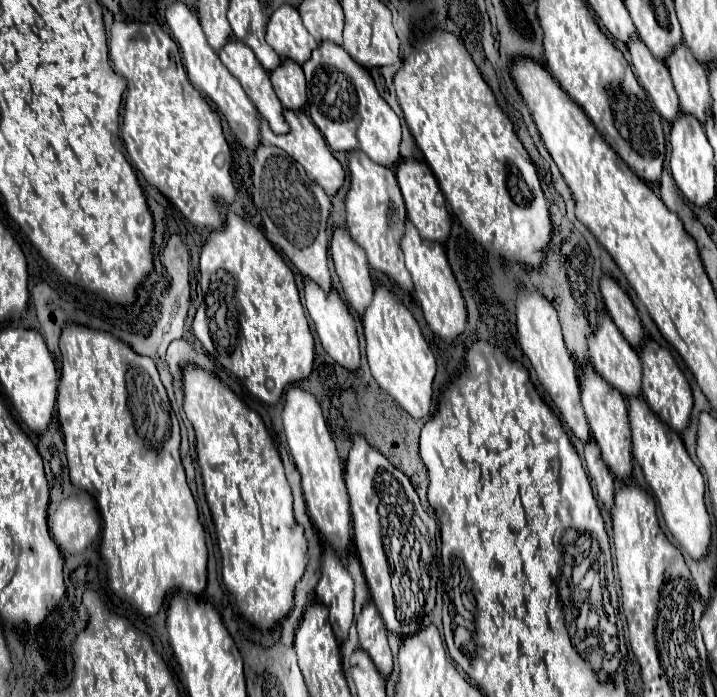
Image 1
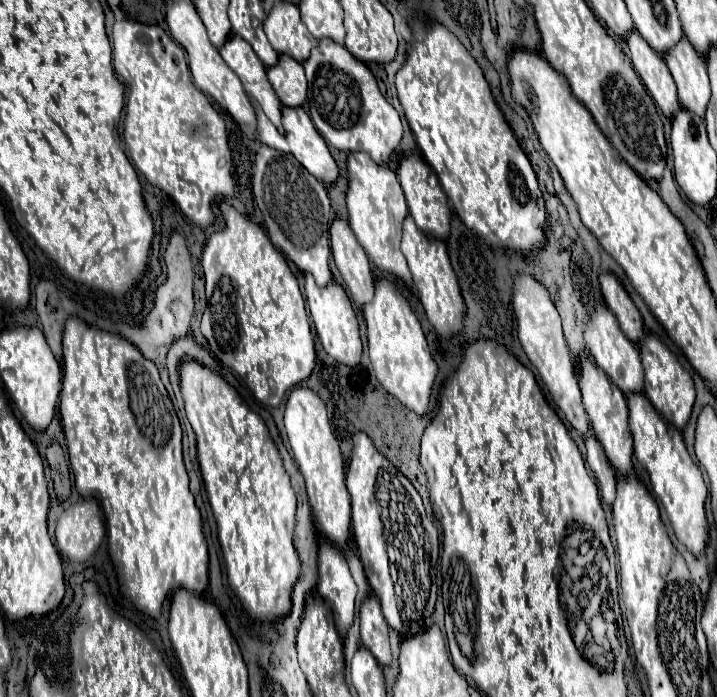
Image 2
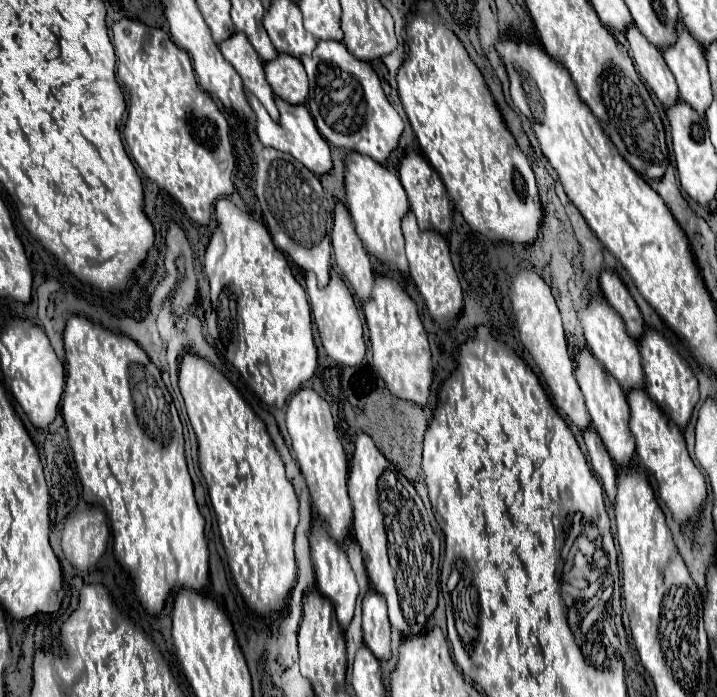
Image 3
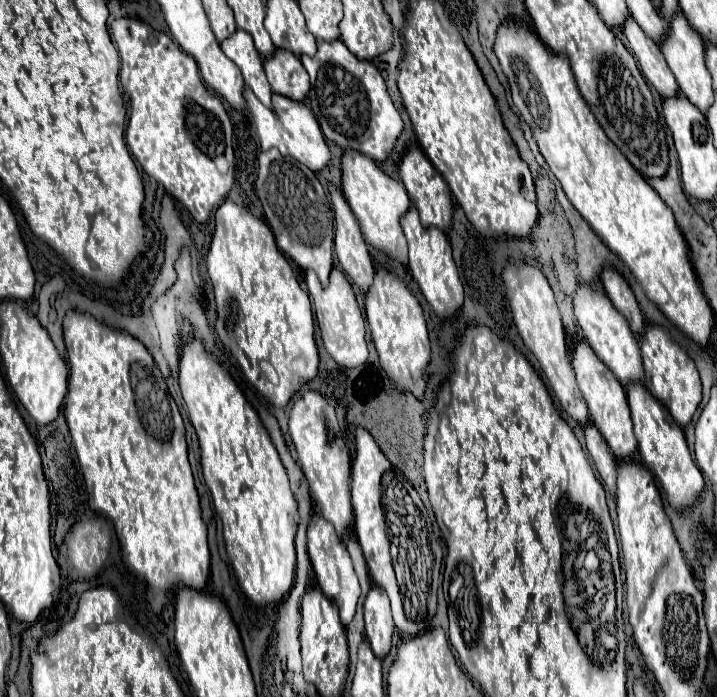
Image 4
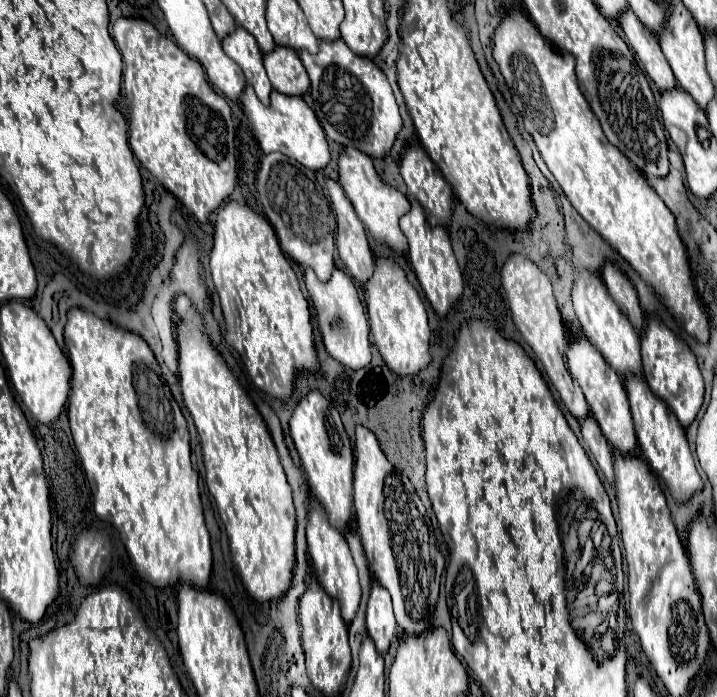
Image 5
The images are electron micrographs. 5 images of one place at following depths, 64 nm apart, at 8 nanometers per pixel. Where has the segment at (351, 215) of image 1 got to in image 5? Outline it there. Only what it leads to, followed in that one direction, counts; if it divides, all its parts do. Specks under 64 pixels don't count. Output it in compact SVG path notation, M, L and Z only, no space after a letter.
M344 148L342 154L340 154L340 160L338 160L338 172L340 172L340 186L344 188L348 200L352 202L358 218L362 220L364 228L368 234L372 234L372 238L380 244L386 244L390 246L394 252L398 254L406 254L408 252L408 242L406 242L406 236L402 234L400 226L398 226L398 218L402 214L406 214L406 210L410 210L410 202L408 198L396 190L394 186L386 184L374 164L372 164L372 158L366 156L364 152L356 150L356 148Z

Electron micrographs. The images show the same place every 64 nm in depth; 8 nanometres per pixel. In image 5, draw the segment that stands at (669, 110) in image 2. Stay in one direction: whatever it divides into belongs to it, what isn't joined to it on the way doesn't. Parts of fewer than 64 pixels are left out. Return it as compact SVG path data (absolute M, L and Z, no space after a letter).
M626 10L620 16L620 26L628 38L628 46L634 50L638 64L644 68L648 78L662 92L676 88L676 80L672 80L672 70L668 68L668 62L664 60L658 38L640 24L640 20L634 16L632 10Z

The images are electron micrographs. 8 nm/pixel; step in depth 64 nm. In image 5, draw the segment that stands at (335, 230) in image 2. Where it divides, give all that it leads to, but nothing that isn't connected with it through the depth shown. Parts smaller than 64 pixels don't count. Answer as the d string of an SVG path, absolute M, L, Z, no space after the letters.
M326 180L326 188L330 192L330 200L336 212L338 254L352 278L360 284L366 284L374 270L374 256L370 252L364 226L360 224L360 218L356 216L352 204L348 204L348 198L344 196L340 184L336 180Z

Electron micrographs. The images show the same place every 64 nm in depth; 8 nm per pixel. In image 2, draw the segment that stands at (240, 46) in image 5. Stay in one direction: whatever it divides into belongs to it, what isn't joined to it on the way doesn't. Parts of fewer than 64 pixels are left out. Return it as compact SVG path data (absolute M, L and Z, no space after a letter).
M230 36L226 44L220 48L220 56L240 78L246 94L260 104L260 108L270 118L270 122L278 128L278 132L284 132L280 124L280 108L282 108L280 100L276 92L272 92L272 86L268 84L264 64L260 64L256 52L248 48L248 42L240 36Z

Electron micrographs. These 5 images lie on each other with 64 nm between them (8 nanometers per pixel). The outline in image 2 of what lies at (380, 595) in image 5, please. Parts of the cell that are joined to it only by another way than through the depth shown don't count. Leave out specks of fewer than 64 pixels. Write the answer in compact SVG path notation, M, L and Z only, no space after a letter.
M370 594L360 608L360 640L362 646L372 652L380 666L390 666L390 644L388 644L388 624L382 616L380 602Z

